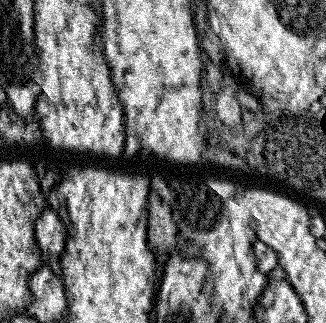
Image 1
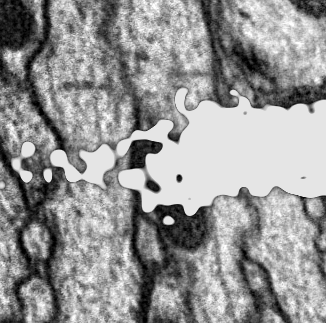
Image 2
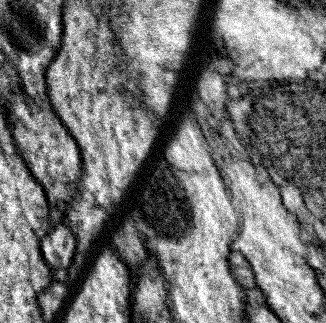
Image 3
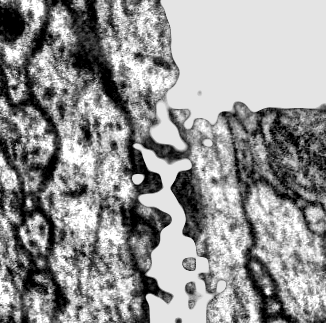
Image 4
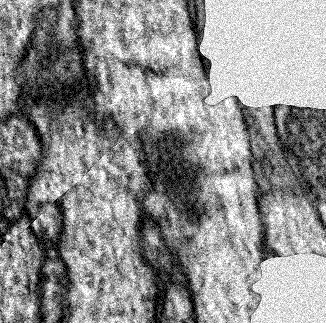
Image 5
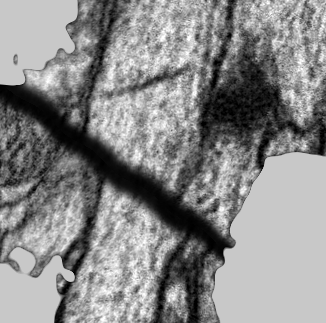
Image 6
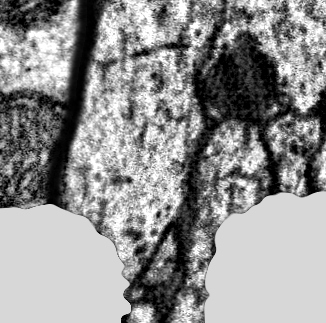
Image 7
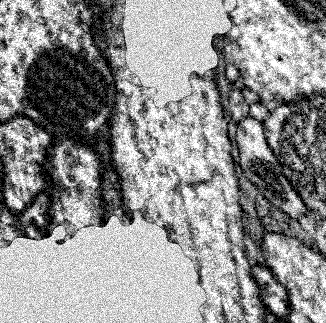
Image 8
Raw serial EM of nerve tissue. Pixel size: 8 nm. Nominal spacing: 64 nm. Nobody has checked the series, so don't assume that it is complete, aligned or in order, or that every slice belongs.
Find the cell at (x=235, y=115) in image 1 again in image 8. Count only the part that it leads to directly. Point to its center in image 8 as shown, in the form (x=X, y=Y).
(x=259, y=164)

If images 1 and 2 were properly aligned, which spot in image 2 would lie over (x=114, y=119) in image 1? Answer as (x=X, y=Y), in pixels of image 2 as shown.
(x=127, y=103)

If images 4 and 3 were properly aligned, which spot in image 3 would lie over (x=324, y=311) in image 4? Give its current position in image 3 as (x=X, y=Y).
(x=312, y=305)

